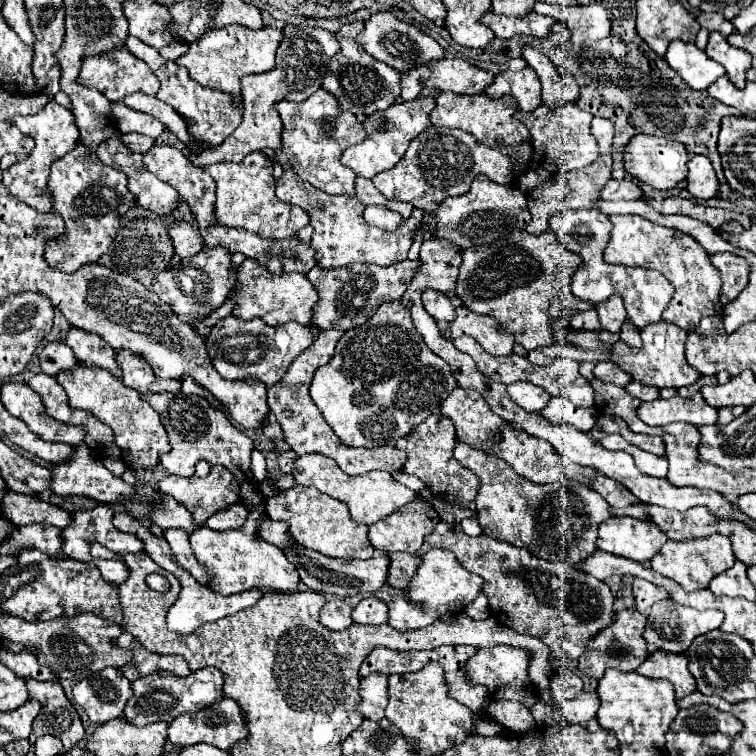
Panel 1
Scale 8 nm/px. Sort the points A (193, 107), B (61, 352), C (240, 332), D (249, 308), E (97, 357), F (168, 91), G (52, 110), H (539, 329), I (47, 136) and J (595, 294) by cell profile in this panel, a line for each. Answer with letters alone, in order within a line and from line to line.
A F
B
C
D
E
G I
H
J

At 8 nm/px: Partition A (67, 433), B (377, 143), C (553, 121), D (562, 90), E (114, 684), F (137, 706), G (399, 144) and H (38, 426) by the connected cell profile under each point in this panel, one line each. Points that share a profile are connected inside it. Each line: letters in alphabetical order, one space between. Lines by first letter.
A H
B G
C
D
E
F

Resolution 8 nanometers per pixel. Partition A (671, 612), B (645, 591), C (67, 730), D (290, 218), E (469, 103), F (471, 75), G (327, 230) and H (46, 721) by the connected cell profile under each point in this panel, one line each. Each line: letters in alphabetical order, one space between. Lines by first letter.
A
B
C H
D
E
F
G

